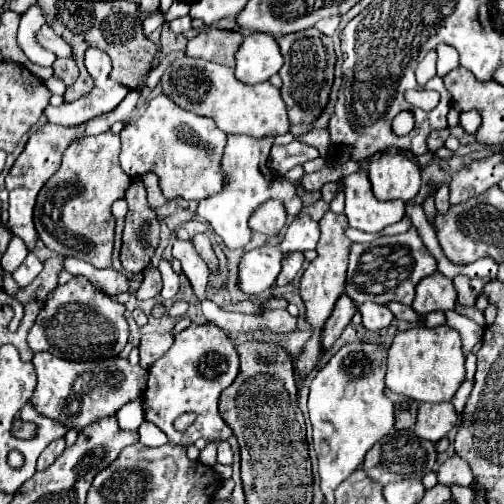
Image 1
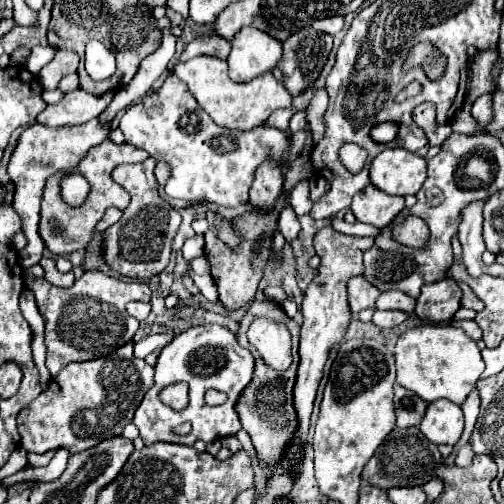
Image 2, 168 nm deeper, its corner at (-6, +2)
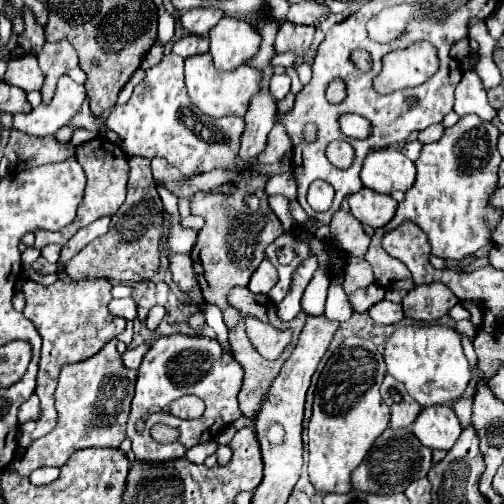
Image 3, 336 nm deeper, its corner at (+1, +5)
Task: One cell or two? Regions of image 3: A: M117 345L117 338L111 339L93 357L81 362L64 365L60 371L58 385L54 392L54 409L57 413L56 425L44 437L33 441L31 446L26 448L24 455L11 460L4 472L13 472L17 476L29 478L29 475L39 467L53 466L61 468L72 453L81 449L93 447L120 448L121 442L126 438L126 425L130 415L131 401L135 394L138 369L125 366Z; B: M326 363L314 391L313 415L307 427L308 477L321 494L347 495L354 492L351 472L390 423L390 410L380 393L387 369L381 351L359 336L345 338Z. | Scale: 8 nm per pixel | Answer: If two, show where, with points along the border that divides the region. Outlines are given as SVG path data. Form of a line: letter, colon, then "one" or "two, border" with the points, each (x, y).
A: one
B: one

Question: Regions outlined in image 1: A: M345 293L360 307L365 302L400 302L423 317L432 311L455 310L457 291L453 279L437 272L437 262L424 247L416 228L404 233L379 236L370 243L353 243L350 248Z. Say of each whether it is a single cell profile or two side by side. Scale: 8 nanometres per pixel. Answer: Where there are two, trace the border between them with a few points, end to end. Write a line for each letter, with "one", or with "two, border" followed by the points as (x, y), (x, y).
A: two, border (436, 272), (434, 271), (426, 275), (415, 286), (411, 305)

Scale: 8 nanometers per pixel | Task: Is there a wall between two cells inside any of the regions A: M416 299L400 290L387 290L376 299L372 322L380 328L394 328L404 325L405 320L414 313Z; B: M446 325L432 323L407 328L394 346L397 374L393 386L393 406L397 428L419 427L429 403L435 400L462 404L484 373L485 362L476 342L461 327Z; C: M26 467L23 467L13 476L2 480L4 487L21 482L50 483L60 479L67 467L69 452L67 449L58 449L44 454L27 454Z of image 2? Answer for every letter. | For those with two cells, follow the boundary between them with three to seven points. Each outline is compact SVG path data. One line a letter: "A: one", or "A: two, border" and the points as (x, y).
A: two, border (375, 310), (380, 307), (400, 307), (409, 315)
B: two, border (395, 383), (414, 391), (429, 402)
C: two, border (55, 451), (47, 464), (42, 466), (28, 465)

